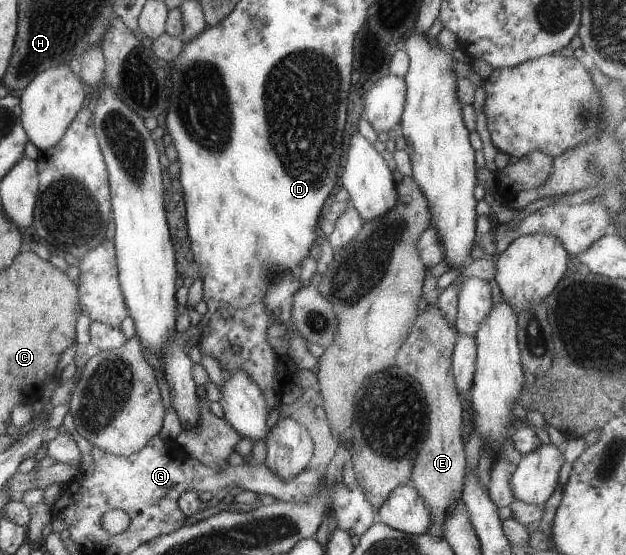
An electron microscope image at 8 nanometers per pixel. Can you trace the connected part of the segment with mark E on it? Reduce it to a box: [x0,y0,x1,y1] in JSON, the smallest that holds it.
[395,304,466,537]

